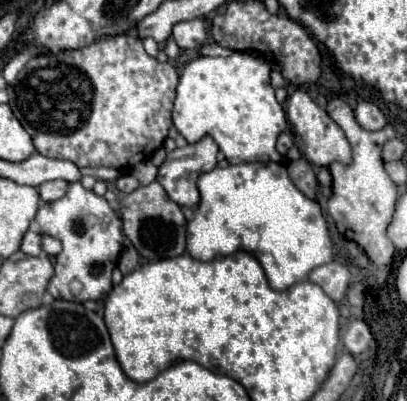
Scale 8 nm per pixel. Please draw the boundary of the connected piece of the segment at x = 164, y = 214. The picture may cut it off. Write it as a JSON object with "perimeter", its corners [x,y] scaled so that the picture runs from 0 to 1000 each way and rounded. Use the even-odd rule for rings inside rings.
{"perimeter":[[[388,454],[369,464],[344,464],[329,484],[305,484],[295,494],[295,544],[305,554],[305,584],[324,599],[329,618],[359,648],[398,648],[447,638],[457,623],[457,544],[437,509],[418,504],[403,469]]]}

